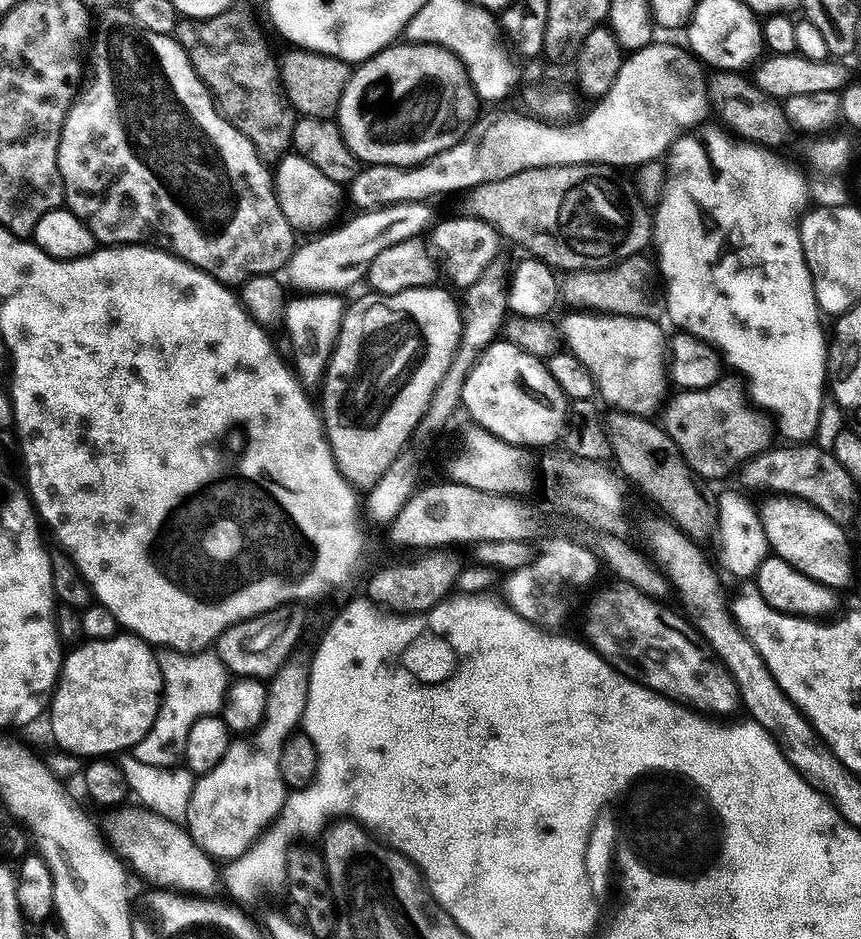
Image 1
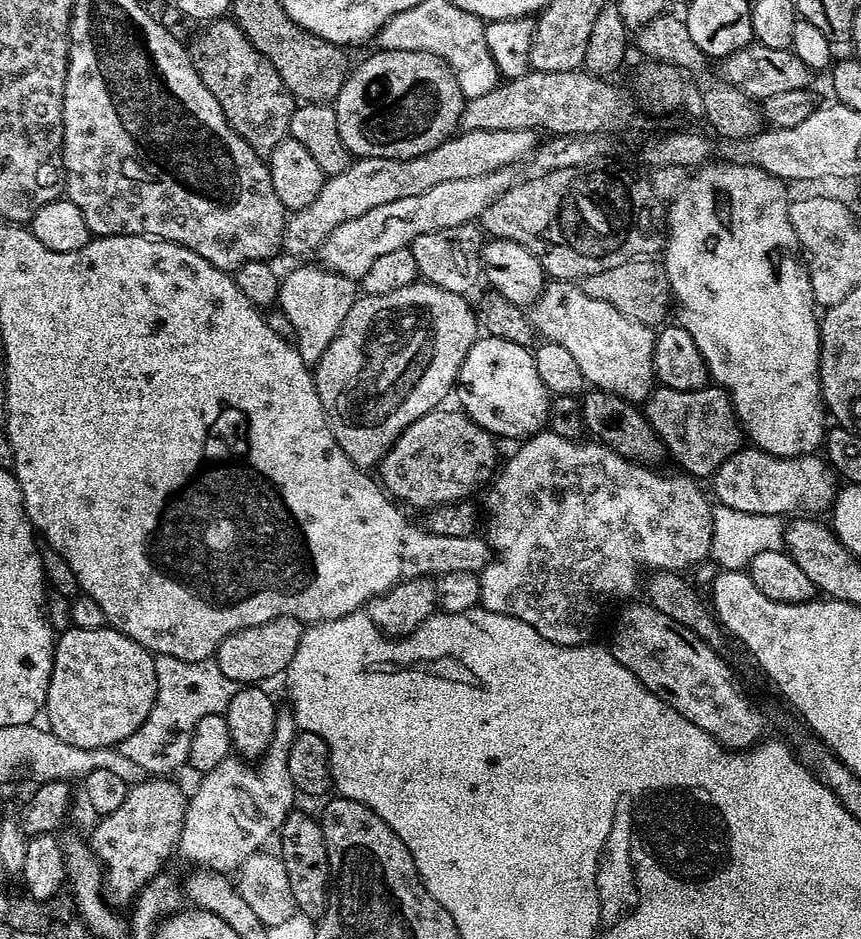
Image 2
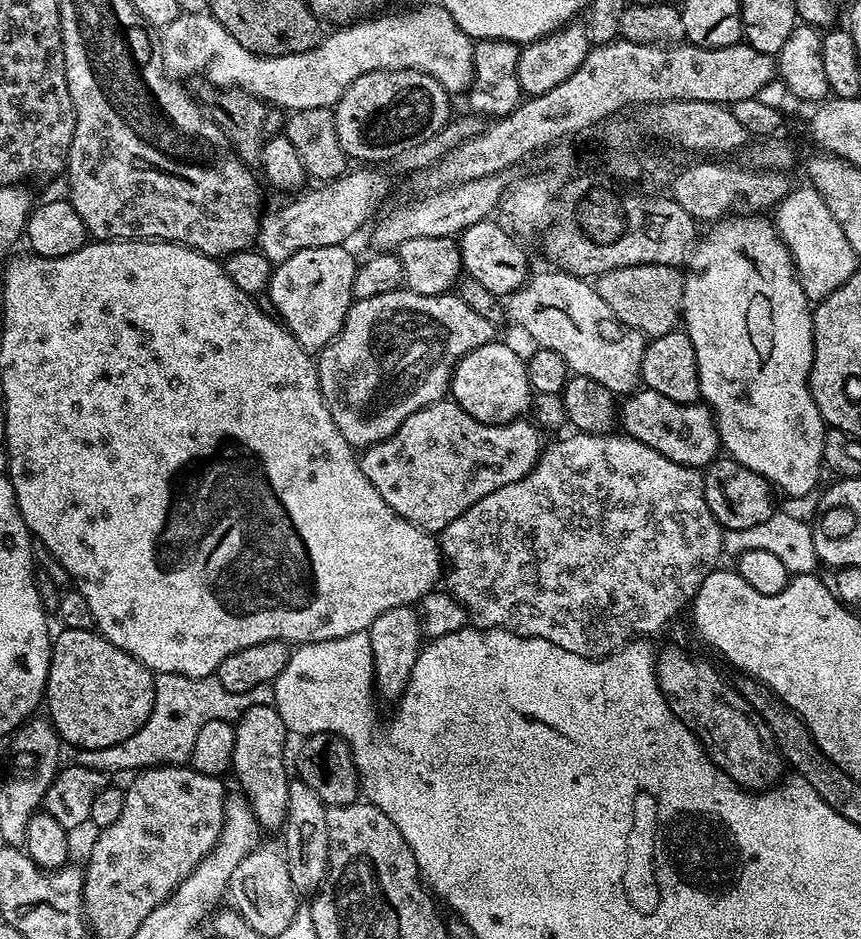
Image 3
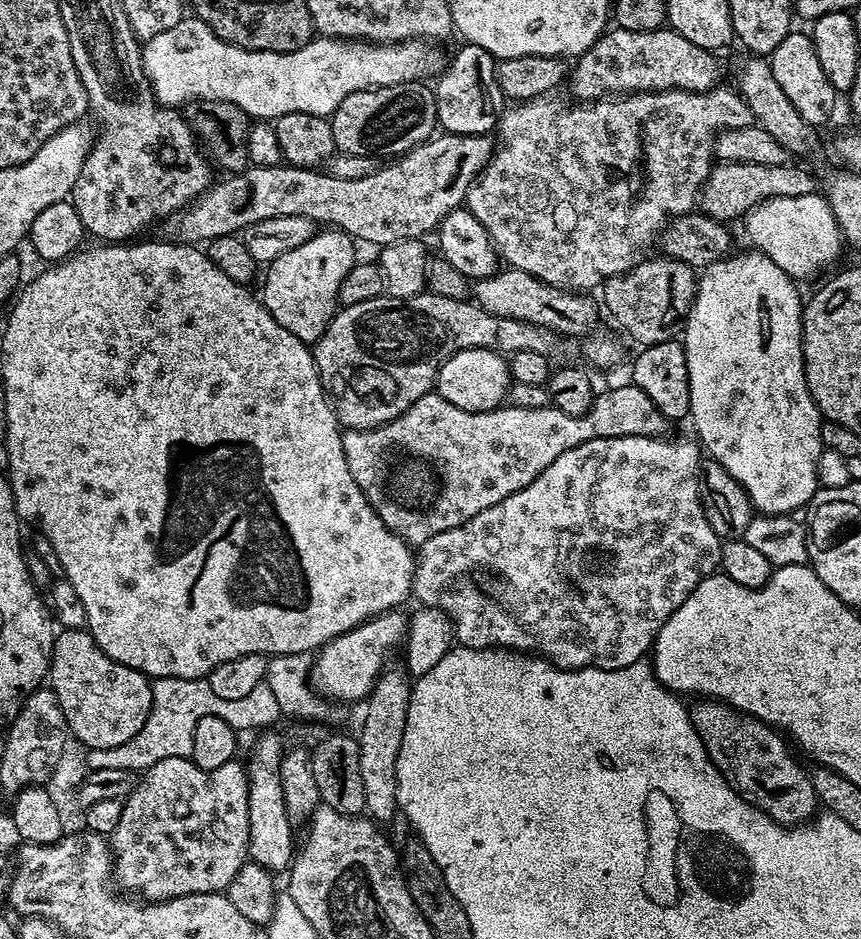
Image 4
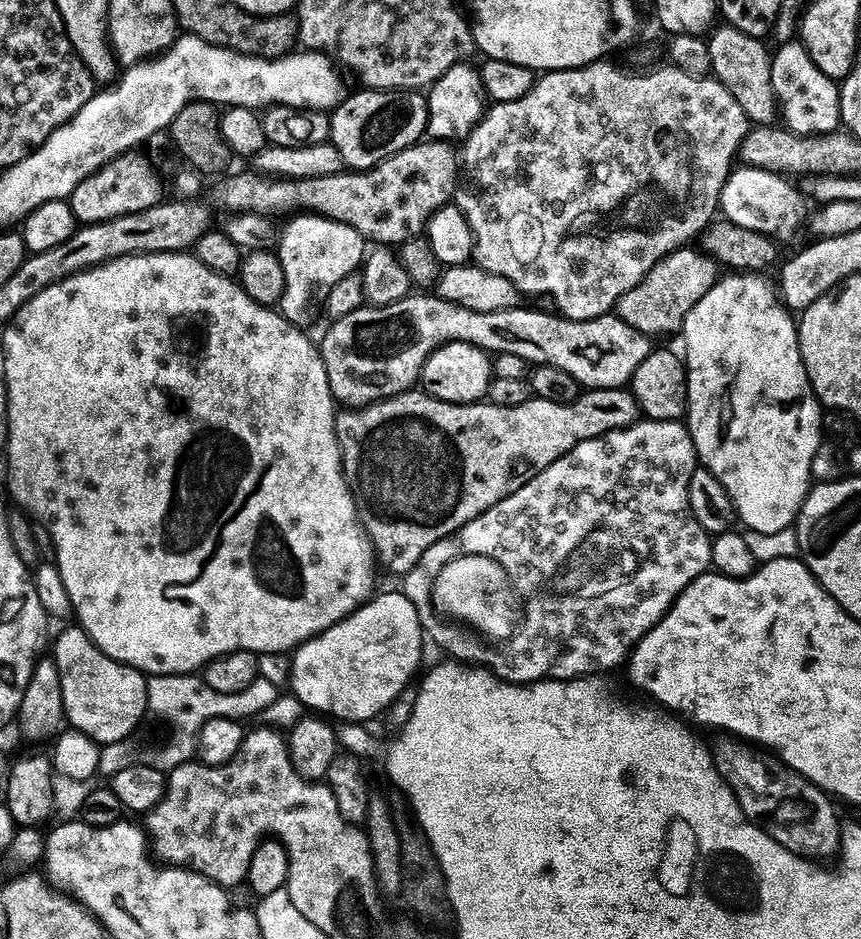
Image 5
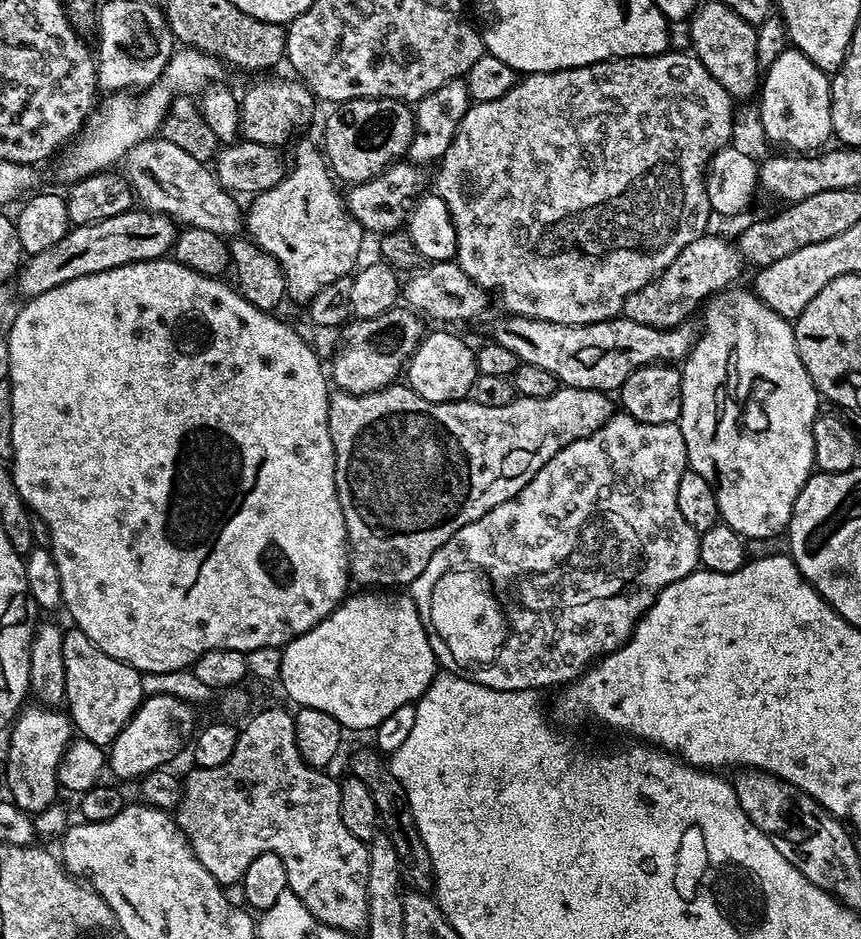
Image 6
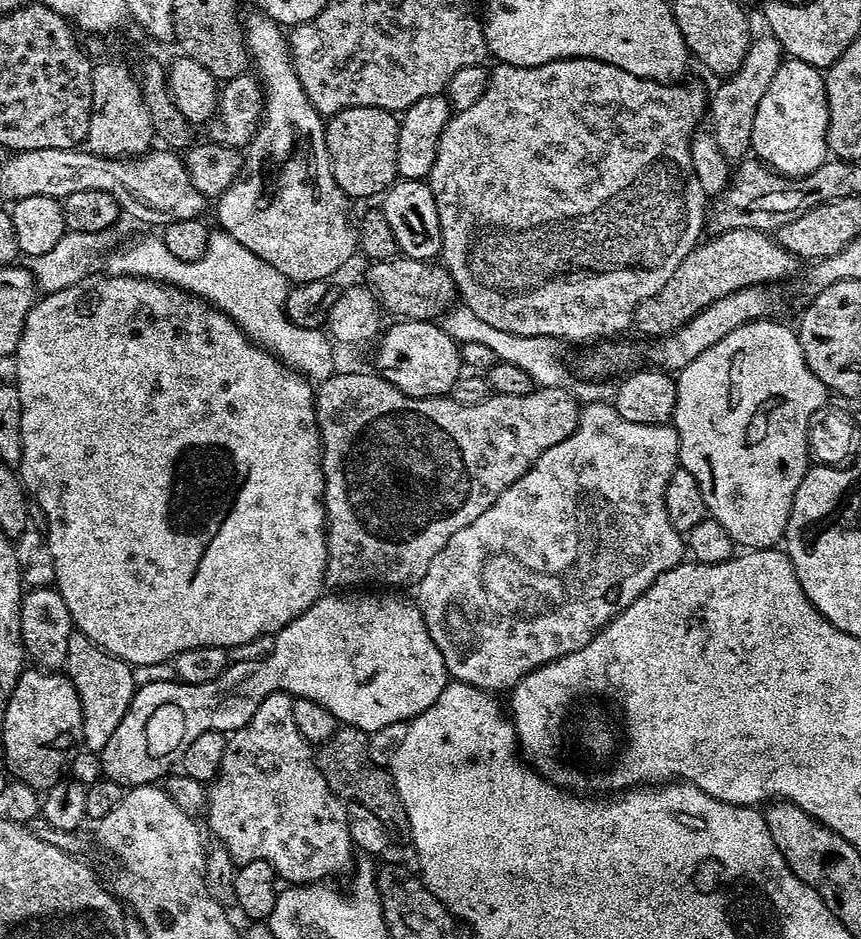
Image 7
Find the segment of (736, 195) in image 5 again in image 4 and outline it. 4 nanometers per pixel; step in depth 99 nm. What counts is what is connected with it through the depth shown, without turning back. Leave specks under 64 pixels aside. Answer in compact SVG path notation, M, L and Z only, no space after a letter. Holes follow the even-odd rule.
M820 194L803 196L802 198L767 200L750 209L742 218L743 224L745 234L752 239L751 247L755 251L766 254L766 258L770 258L770 262L774 262L787 276L792 277L797 282L803 282L803 280L810 279L811 276L818 275L823 268L830 267L840 256L840 244L842 245L840 227L830 210L827 199Z

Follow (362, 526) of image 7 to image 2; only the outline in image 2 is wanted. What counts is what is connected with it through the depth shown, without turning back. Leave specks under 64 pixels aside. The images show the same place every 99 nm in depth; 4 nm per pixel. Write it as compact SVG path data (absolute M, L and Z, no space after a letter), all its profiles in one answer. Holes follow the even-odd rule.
M660 386L648 397L642 408L650 426L664 444L665 453L681 464L693 478L711 478L724 462L742 447L742 428L732 410L728 393L719 386L702 390L670 390ZM437 410L428 412L422 418L418 418L407 430L392 443L392 449L384 456L378 465L379 483L383 491L393 501L401 505L409 504L412 508L436 508L439 504L445 506L456 506L467 501L468 495L475 488L480 488L484 483L497 475L498 463L496 464L497 437L487 432L482 426L478 426L465 416L463 411L444 412Z

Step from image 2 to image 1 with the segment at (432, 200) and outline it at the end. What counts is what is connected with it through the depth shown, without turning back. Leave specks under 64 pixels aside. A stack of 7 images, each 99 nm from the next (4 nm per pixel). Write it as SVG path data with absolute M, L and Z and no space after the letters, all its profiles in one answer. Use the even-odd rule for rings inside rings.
M423 201L388 205L385 208L369 209L357 213L346 224L319 233L315 238L304 241L293 251L284 274L289 287L305 295L342 294L343 291L360 283L367 275L370 262L387 247L398 242L415 239L425 227L429 227L430 207Z

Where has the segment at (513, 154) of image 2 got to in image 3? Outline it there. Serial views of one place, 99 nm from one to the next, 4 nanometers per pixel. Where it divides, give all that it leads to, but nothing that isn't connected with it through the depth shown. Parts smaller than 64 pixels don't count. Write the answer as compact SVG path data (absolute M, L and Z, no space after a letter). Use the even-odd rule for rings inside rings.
M364 166L361 172L349 171L339 180L321 183L313 192L276 208L273 212L265 211L260 220L260 233L256 235L255 247L274 266L286 262L286 258L294 258L298 250L314 250L314 246L334 246L344 244L348 239L371 218L376 212L376 207L388 196L389 177L383 171L371 172L371 167Z

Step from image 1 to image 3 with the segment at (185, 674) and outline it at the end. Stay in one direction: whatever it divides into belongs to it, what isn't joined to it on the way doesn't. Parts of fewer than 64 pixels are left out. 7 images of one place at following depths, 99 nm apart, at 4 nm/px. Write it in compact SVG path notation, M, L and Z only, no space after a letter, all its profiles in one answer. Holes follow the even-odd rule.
M159 673L155 677L156 697L150 718L126 742L118 742L109 748L82 748L75 753L75 763L93 768L105 774L112 772L135 773L146 768L159 768L162 764L187 765L192 758L194 738L198 730L211 720L237 721L252 706L266 706L274 701L271 684L254 686L242 694L234 694L223 688L212 676L186 678L182 674Z

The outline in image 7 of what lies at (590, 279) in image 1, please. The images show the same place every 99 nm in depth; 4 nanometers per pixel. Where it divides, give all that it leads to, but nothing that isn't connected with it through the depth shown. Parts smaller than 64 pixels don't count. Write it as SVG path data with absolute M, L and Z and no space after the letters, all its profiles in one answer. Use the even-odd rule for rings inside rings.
M735 228L717 232L711 238L697 243L696 247L682 258L678 270L670 274L666 286L658 294L650 294L646 302L636 307L635 331L645 332L648 338L669 336L703 308L734 294L736 290L755 284L772 284L792 276L796 272L797 257L791 256L767 231L758 228Z

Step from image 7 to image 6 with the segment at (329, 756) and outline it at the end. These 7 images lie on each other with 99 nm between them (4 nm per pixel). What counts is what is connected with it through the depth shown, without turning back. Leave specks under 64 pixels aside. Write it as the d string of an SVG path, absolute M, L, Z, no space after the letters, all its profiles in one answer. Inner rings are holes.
M369 748L353 754L351 775L366 782L366 790L370 790L370 795L374 797L379 823L390 838L390 842L394 842L394 850L398 854L401 881L417 893L427 893L434 884L430 850L426 850L426 842L422 842L422 834L418 834L418 822L414 822L414 814L410 810L410 802L406 798L406 790L402 786L402 782L398 782L398 778L394 778L389 761L379 751Z

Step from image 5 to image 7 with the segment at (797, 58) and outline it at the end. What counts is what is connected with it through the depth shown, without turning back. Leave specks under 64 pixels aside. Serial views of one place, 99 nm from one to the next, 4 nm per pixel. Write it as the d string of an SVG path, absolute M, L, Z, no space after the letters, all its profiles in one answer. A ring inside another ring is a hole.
M791 58L780 63L762 102L758 102L751 151L783 176L805 176L829 159L828 85L821 69Z

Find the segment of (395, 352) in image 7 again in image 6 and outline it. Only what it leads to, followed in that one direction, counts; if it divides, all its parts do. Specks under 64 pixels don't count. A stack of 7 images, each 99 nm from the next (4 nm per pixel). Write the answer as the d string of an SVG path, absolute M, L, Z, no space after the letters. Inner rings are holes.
M429 331L406 365L407 387L426 398L426 402L439 404L465 399L471 393L477 375L473 345L468 345L462 337L452 332Z

